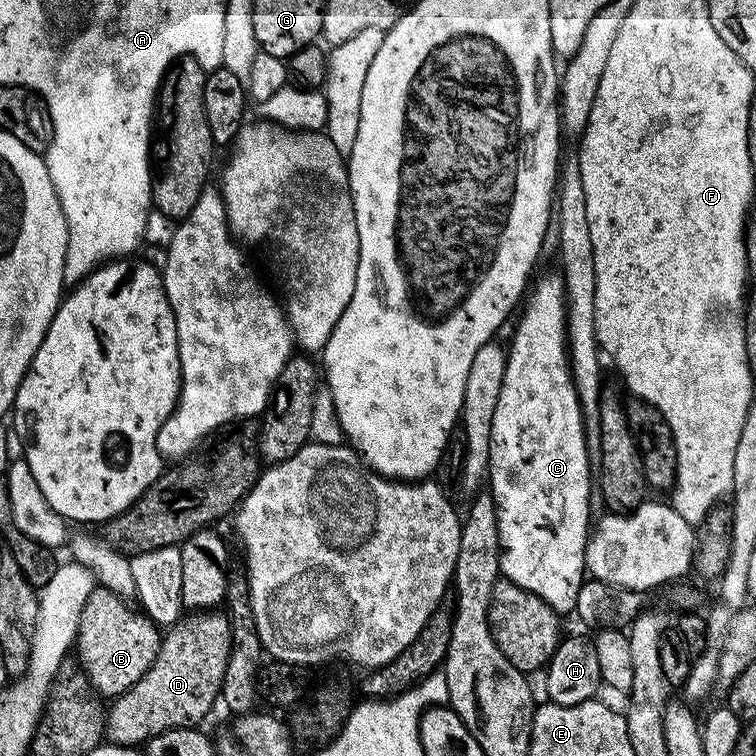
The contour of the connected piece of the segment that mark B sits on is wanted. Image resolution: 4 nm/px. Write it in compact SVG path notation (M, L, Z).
M97 586L86 598L86 606L82 606L74 656L94 690L104 698L117 698L130 690L150 670L158 654L161 629L143 611L128 604L125 597Z

